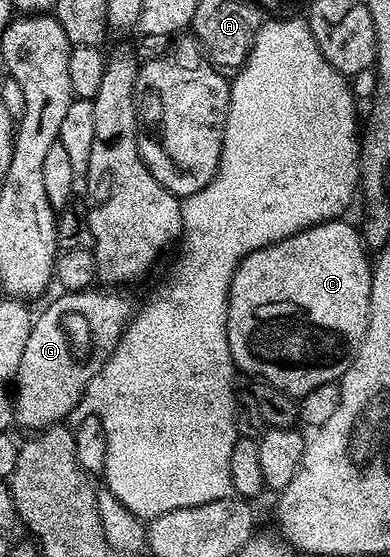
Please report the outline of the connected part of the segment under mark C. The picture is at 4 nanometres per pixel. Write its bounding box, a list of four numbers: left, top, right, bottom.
[226,218,372,397]

